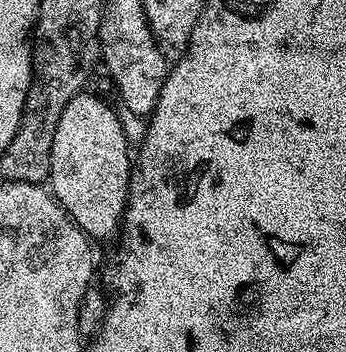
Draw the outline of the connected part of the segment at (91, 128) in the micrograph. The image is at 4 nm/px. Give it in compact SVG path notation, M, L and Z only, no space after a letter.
M79 92L60 114L56 138L52 138L48 187L79 230L98 242L113 236L115 239L122 227L130 189L132 148L130 152L121 118L102 101L105 99L101 95L91 92Z

